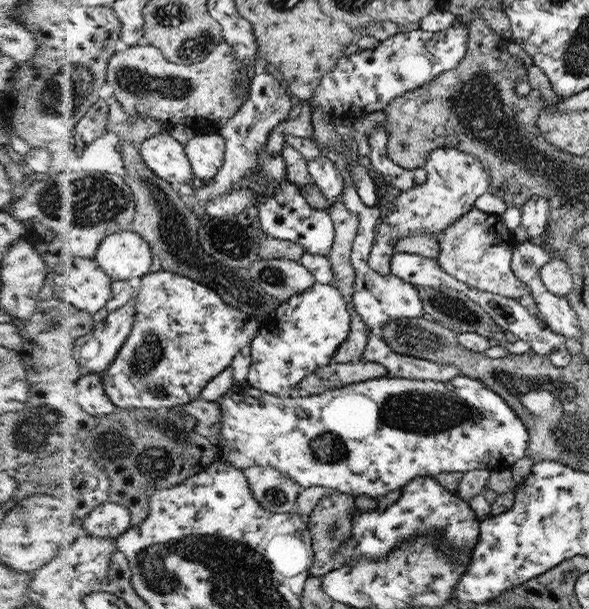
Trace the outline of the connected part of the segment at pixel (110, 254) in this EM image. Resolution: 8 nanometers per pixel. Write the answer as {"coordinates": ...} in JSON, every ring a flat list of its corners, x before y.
{"coordinates":[[133,229,109,235,101,245,95,260,113,277,129,281,150,273,157,260,153,246]]}

